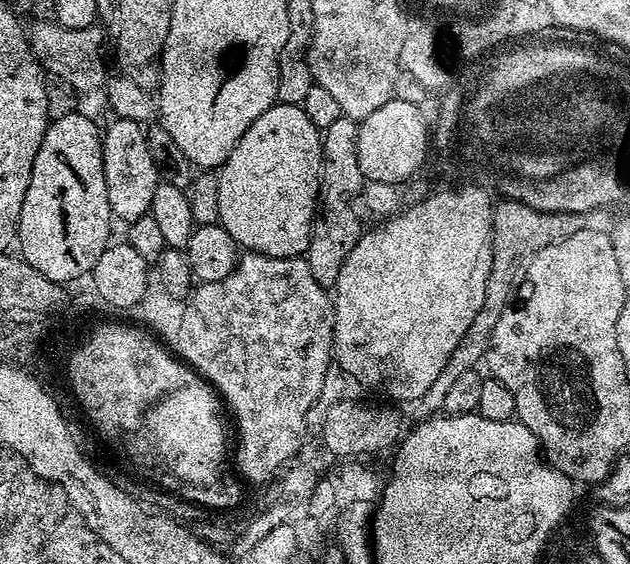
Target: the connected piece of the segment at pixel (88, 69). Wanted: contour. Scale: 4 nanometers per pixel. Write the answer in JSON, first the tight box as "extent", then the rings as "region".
{"extent":[28,19,108,93],"region":[[[34,19],[31,24],[28,27],[30,48],[47,75],[55,75],[68,81],[68,85],[72,85],[76,93],[101,92],[107,86],[108,74],[106,75],[106,59],[102,56],[101,26],[68,29],[60,26],[57,21],[49,23],[39,19]]]}

